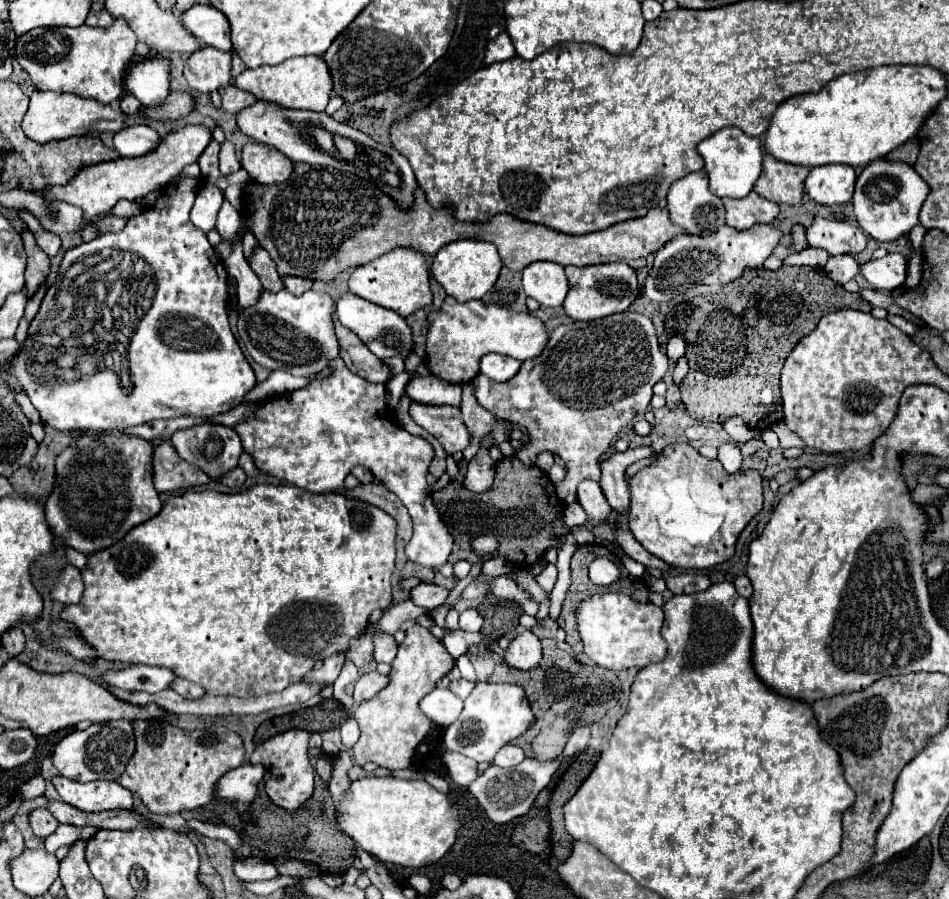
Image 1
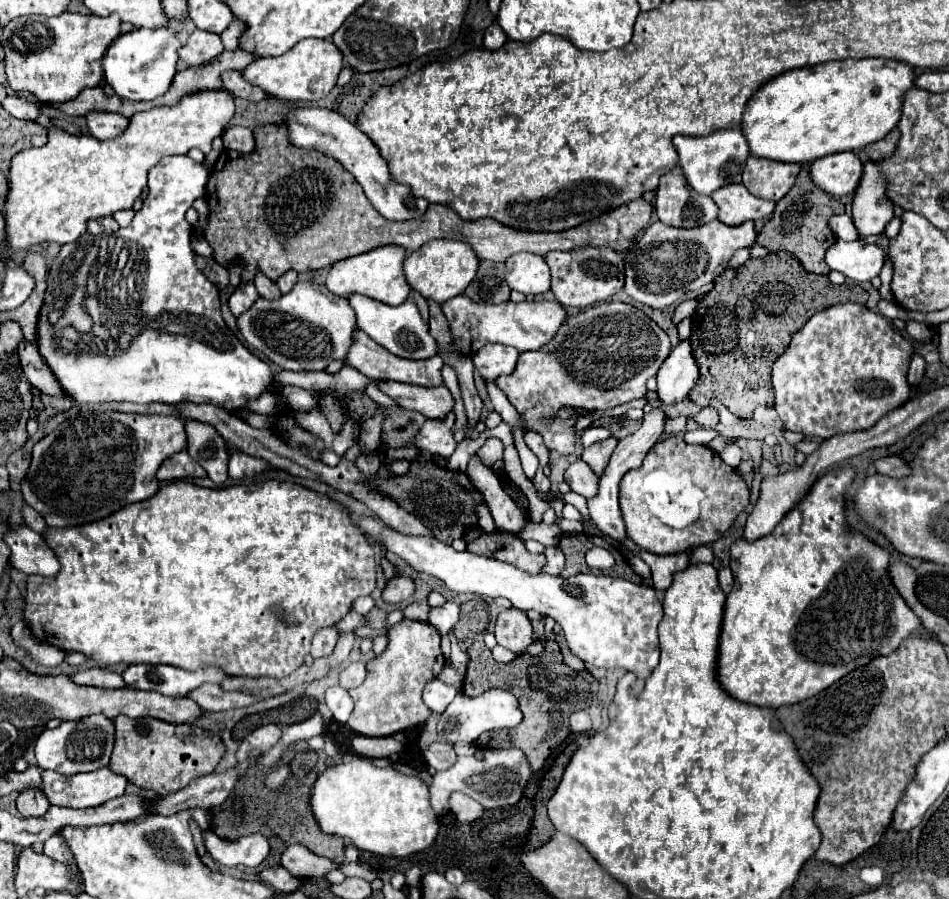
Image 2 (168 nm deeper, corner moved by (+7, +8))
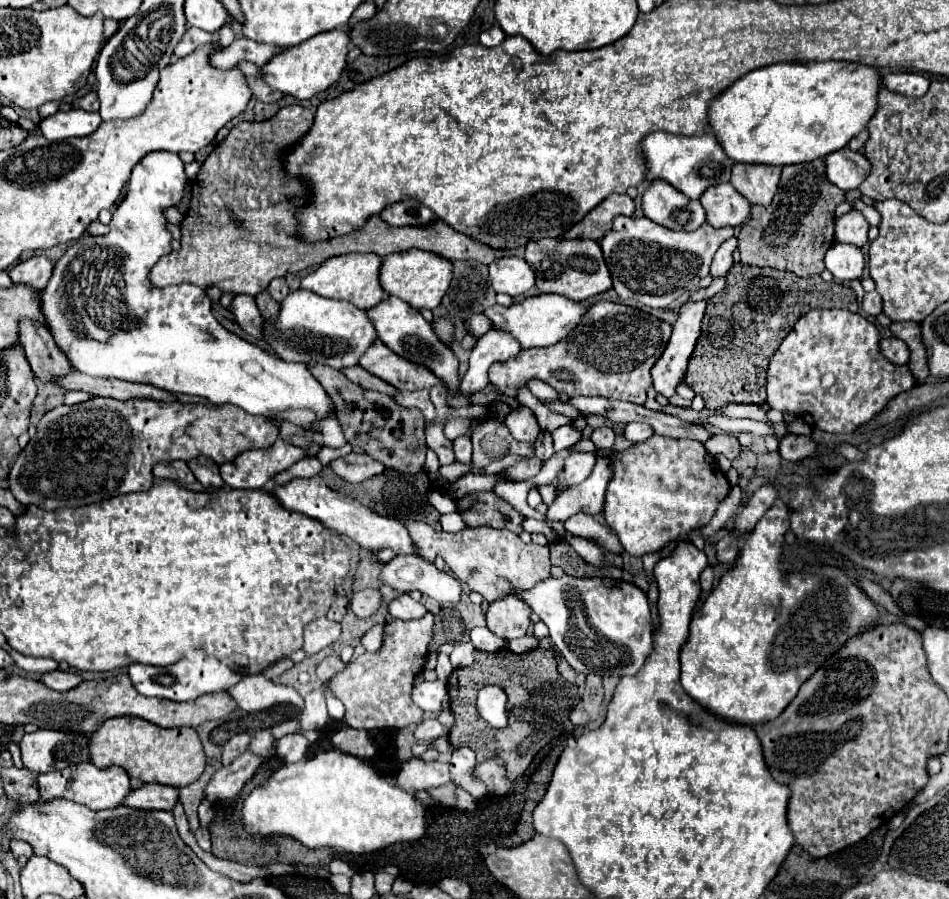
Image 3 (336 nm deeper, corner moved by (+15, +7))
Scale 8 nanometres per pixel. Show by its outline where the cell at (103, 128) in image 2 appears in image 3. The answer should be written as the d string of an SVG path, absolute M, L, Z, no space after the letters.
M80 108L68 112L56 112L42 120L42 134L48 140L64 140L72 136L88 136L102 124L98 112L86 112Z

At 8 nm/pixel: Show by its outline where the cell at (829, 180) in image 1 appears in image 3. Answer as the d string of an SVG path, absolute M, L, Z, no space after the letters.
M842 148L826 156L826 176L840 190L856 190L870 174L870 162L862 152Z

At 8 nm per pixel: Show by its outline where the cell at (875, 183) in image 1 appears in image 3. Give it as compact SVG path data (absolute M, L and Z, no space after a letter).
M850 210L848 214L836 218L834 238L836 242L864 246L868 242L868 230L870 230L868 220L858 210Z

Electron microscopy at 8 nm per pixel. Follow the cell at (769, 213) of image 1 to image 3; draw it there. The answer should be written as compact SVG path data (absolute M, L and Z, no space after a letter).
M730 182L710 186L700 196L700 202L706 210L706 220L714 228L740 226L752 216L750 202L740 192L736 192Z

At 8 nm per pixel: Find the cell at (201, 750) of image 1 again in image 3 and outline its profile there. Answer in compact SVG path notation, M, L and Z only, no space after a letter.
M122 716L106 720L90 740L92 762L100 768L126 766L132 778L144 784L168 784L172 788L184 788L200 778L206 766L206 754L194 728L160 728L140 718Z

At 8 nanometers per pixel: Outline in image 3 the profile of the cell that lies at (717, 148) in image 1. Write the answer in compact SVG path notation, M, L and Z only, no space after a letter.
M654 132L642 140L642 150L648 166L648 180L662 178L688 198L700 198L708 186L730 182L734 162L724 154L724 148L712 134L672 136L668 132Z

